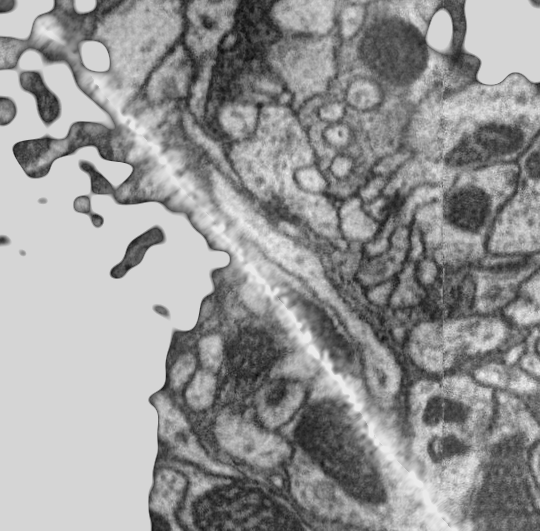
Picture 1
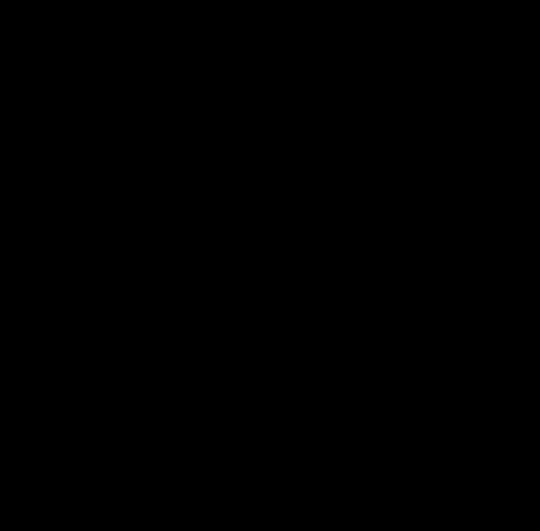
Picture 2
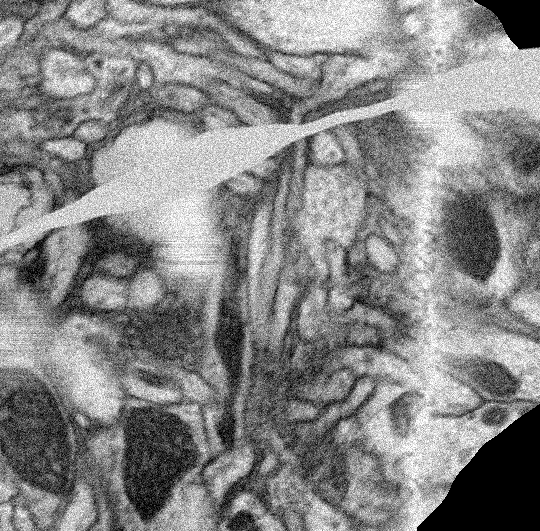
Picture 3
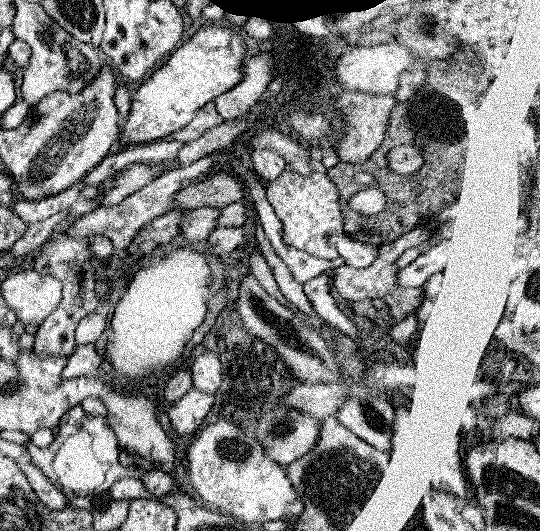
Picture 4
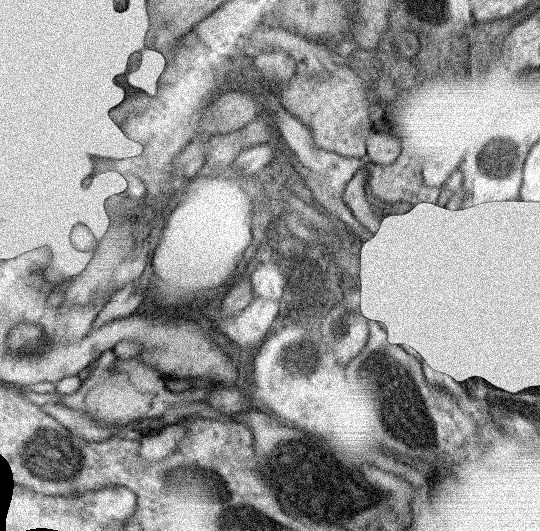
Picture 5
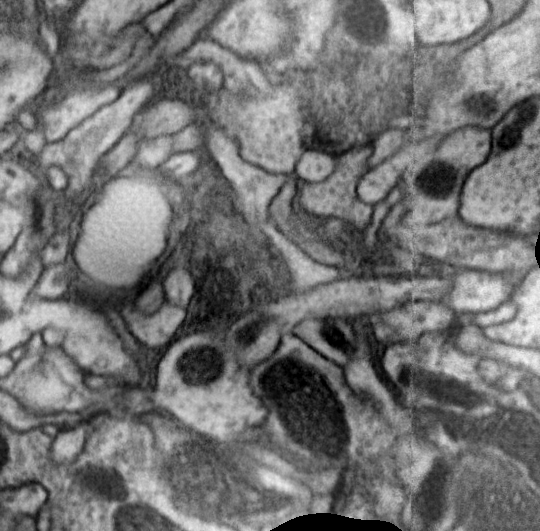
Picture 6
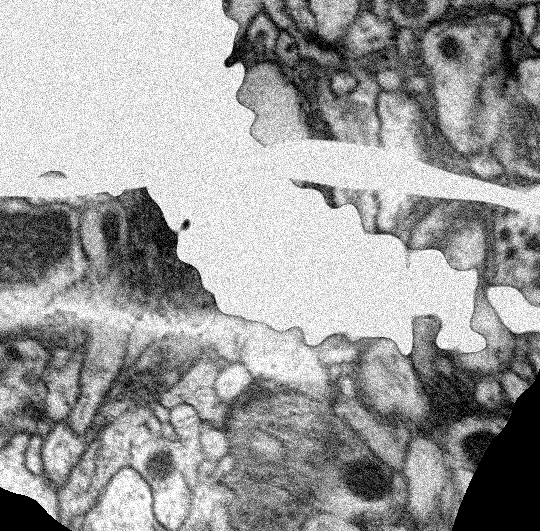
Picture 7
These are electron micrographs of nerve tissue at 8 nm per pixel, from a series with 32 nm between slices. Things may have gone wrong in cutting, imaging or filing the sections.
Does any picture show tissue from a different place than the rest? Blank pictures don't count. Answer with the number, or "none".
none

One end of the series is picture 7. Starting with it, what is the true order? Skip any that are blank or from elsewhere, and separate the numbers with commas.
7, 6, 5, 4, 3, 1

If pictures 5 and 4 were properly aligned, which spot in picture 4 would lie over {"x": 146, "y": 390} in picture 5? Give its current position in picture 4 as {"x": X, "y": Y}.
{"x": 104, "y": 460}

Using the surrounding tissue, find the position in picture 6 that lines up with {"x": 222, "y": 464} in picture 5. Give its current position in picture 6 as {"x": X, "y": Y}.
{"x": 122, "y": 463}

